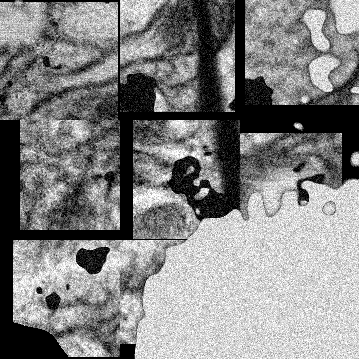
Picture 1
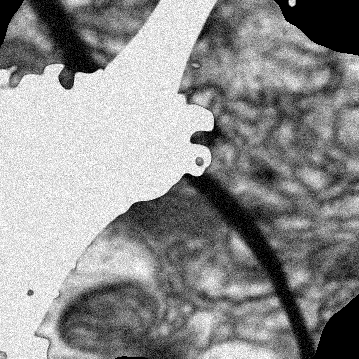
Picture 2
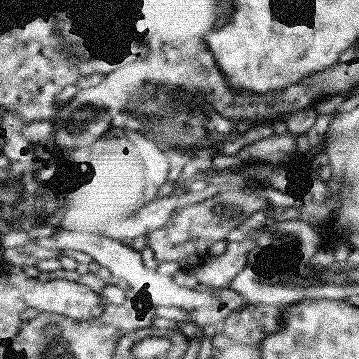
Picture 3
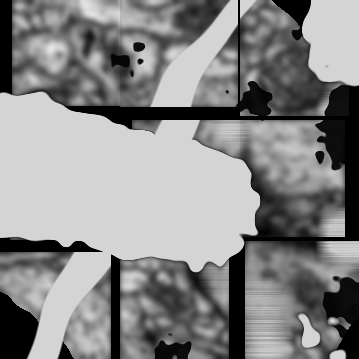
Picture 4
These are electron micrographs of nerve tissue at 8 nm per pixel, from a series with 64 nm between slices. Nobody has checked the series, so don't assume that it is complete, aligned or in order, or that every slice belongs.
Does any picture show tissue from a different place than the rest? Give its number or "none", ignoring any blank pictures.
none

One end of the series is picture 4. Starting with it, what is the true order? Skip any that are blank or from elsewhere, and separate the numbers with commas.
4, 1, 2, 3

